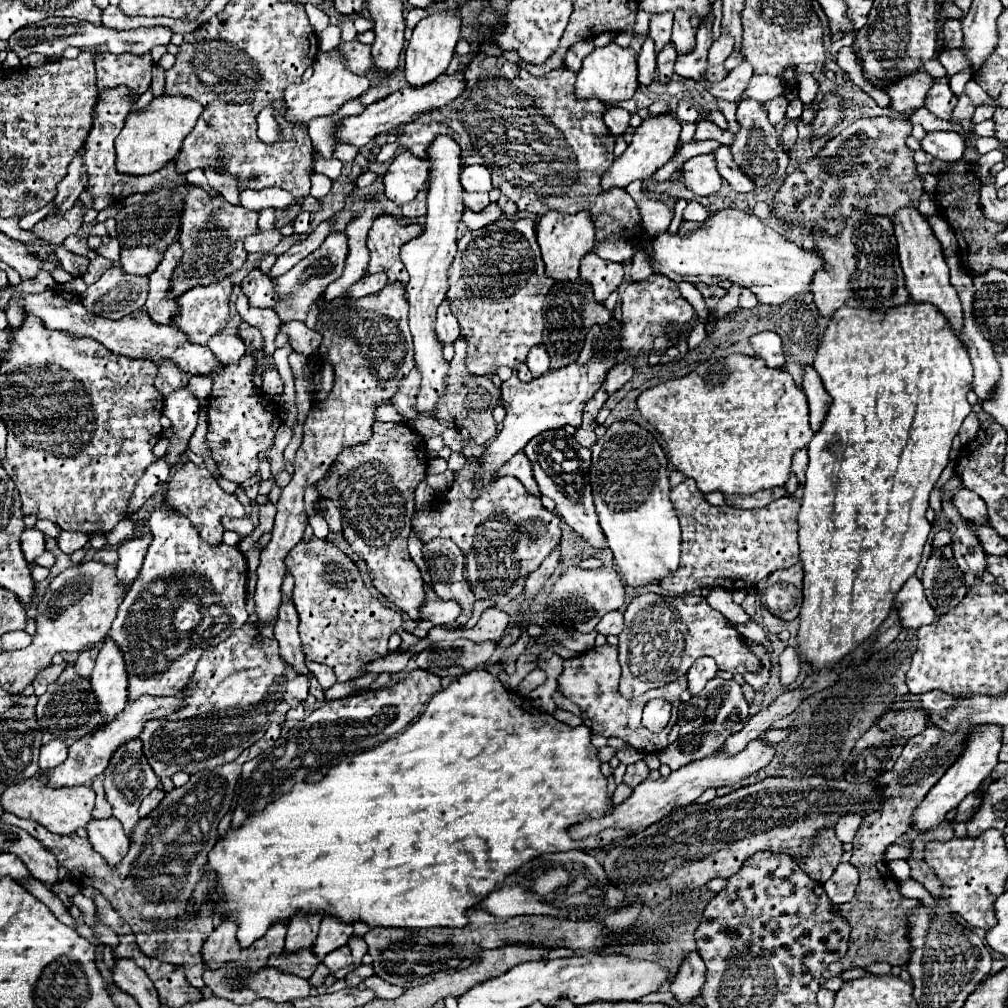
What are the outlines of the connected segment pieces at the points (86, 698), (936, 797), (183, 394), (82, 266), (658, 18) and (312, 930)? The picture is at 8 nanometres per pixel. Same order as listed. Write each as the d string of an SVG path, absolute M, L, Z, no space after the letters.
M72 665L48 687L38 699L36 717L66 717L66 715L92 715L98 713L98 701L94 699L90 679L80 677Z
M978 725L978 727L972 727L968 739L966 739L966 749L962 753L962 757L954 763L954 767L950 767L942 779L934 785L934 789L926 795L926 799L922 799L922 803L914 809L914 815L910 819L910 825L912 829L924 833L924 831L930 831L934 827L938 827L946 813L954 807L958 807L958 803L972 791L976 791L980 787L980 783L990 777L990 771L996 767L998 763L998 751L1002 747L1000 743L1000 737L1002 737L1002 727L998 725Z
M186 387L174 391L164 401L164 415L172 421L172 431L174 431L170 437L168 453L164 457L170 463L170 467L178 465L188 449L188 441L198 423L198 409L200 409L198 399L192 397L192 393Z
M58 247L56 251L56 257L60 259L60 265L72 275L72 277L82 277L88 269L88 259L86 257L80 257L80 255L74 255L70 253L66 247Z
M656 13L656 15L650 15L650 31L648 31L648 37L654 41L656 53L660 53L662 47L666 43L670 43L670 35L672 35L672 13Z
M296 915L288 925L286 951L302 951L302 947L312 947L318 937L322 915Z

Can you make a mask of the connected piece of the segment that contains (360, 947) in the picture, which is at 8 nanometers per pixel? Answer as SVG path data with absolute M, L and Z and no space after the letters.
M351 937L348 941L351 953L353 954L353 965L355 967L362 964L362 958L367 953L367 944L363 938Z

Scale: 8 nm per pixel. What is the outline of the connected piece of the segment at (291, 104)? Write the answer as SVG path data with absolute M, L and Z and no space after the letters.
M322 53L318 55L314 63L314 75L310 81L292 84L286 89L284 101L286 101L286 111L284 117L286 121L298 125L298 127L308 127L310 119L314 117L324 117L324 115L334 115L344 103L358 99L366 89L370 87L368 77L358 77L354 75L346 65L344 59L338 53Z

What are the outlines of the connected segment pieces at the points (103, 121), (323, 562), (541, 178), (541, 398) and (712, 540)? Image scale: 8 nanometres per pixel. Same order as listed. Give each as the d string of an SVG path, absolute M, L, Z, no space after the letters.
M116 87L116 89L108 89L100 95L98 99L98 105L94 109L94 125L92 125L92 131L86 139L86 147L84 147L84 161L86 161L86 171L88 171L88 187L86 191L92 193L94 197L94 209L96 211L102 211L104 207L112 205L112 203L118 203L120 195L122 199L132 195L132 193L148 193L148 191L154 191L158 187L168 187L168 185L182 185L184 183L184 175L180 175L174 167L174 161L168 163L166 167L162 167L160 171L156 171L154 175L140 175L140 177L132 177L132 175L122 175L116 171L116 151L114 151L114 139L120 135L122 127L124 127L124 119L126 115L130 113L132 105L136 103L134 99L130 99L128 95L130 91L126 91L126 87Z
M316 537L310 543L300 541L288 553L286 567L288 567L288 573L296 581L292 599L298 609L298 615L300 615L298 633L302 639L306 659L332 667L338 681L348 681L358 675L364 675L362 671L364 671L366 663L370 663L378 657L384 657L388 653L388 637L402 625L402 617L398 611L388 609L386 605L382 605L376 597L372 597L368 593L358 567L338 547L334 547L330 541L322 541Z
M478 51L478 57L464 67L466 75L466 91L448 103L446 107L434 109L430 113L422 113L416 121L404 127L404 133L398 137L400 145L406 145L408 151L416 157L426 159L426 151L430 143L438 135L450 135L462 149L462 165L484 165L492 173L492 183L498 187L510 201L516 203L520 211L546 215L546 211L562 211L562 213L578 213L588 211L592 215L596 227L596 239L600 235L622 233L624 237L632 237L640 231L640 213L634 199L624 189L614 191L578 191L578 189L602 189L600 177L608 169L613 158L616 137L604 125L606 105L598 103L598 99L574 99L574 83L576 73L566 67L550 71L542 77L520 77L516 79L516 67L510 65L502 57L488 57Z
M590 359L584 365L576 361L558 371L548 371L546 375L534 379L532 383L522 383L516 375L504 381L500 391L502 391L502 407L506 409L506 419L502 423L502 431L498 433L498 437L478 459L482 463L482 477L474 477L474 487L482 489L484 485L490 485L494 481L492 475L496 475L496 469L504 465L506 459L512 459L518 451L522 451L532 437L548 429L560 429L566 425L580 427L584 405L602 387L604 377L614 365L616 359L602 359L602 361Z
M686 479L672 489L670 501L676 509L678 519L680 519L682 540L680 565L674 575L666 575L666 579L660 579L658 585L672 595L684 595L684 593L692 593L692 591L704 589L704 587L722 587L728 591L752 589L752 587L756 587L758 581L766 579L776 569L788 569L800 561L800 555L798 555L798 511L800 511L801 503L796 501L796 497L786 495L772 501L766 507L746 509L746 511L728 507L728 505L712 507L702 497L702 491L696 487L694 479Z

